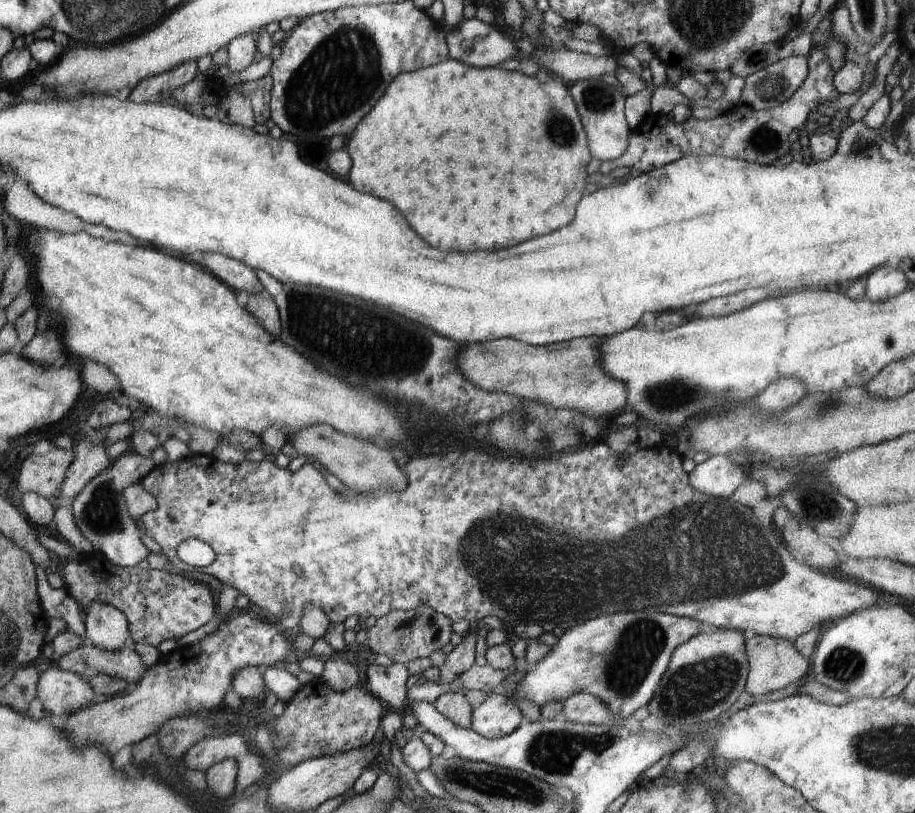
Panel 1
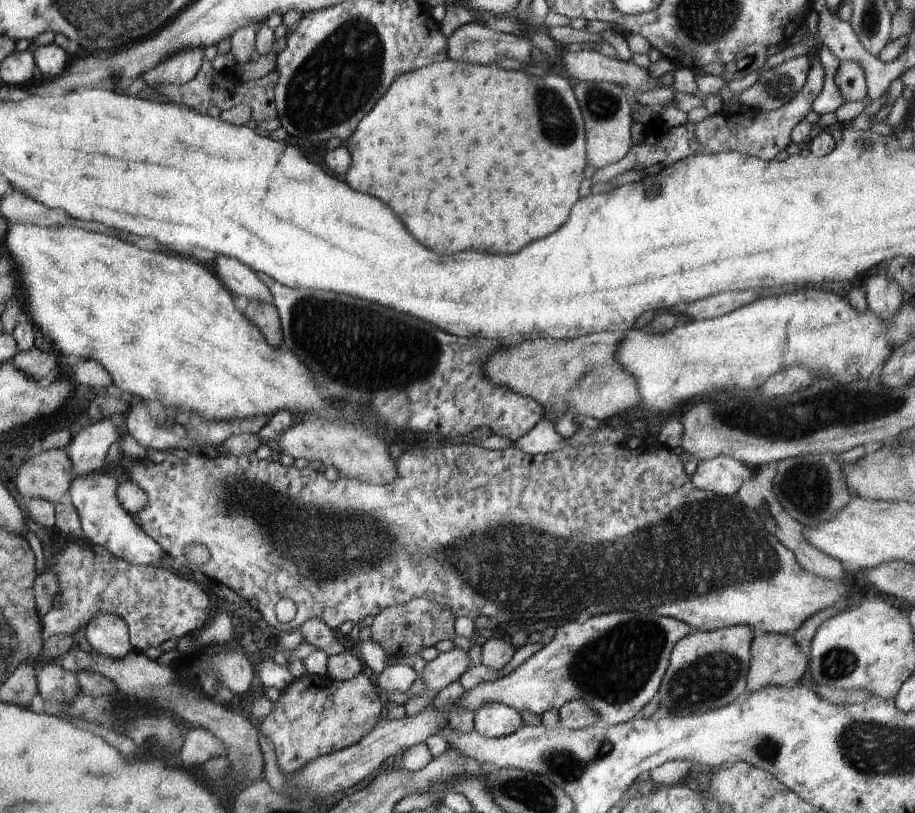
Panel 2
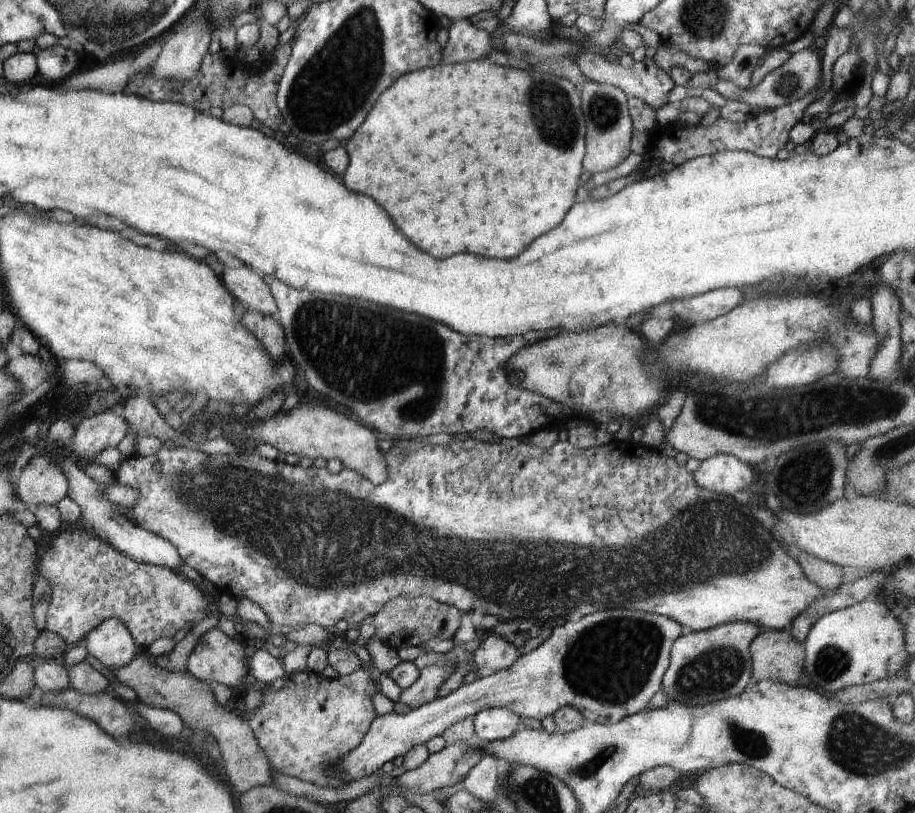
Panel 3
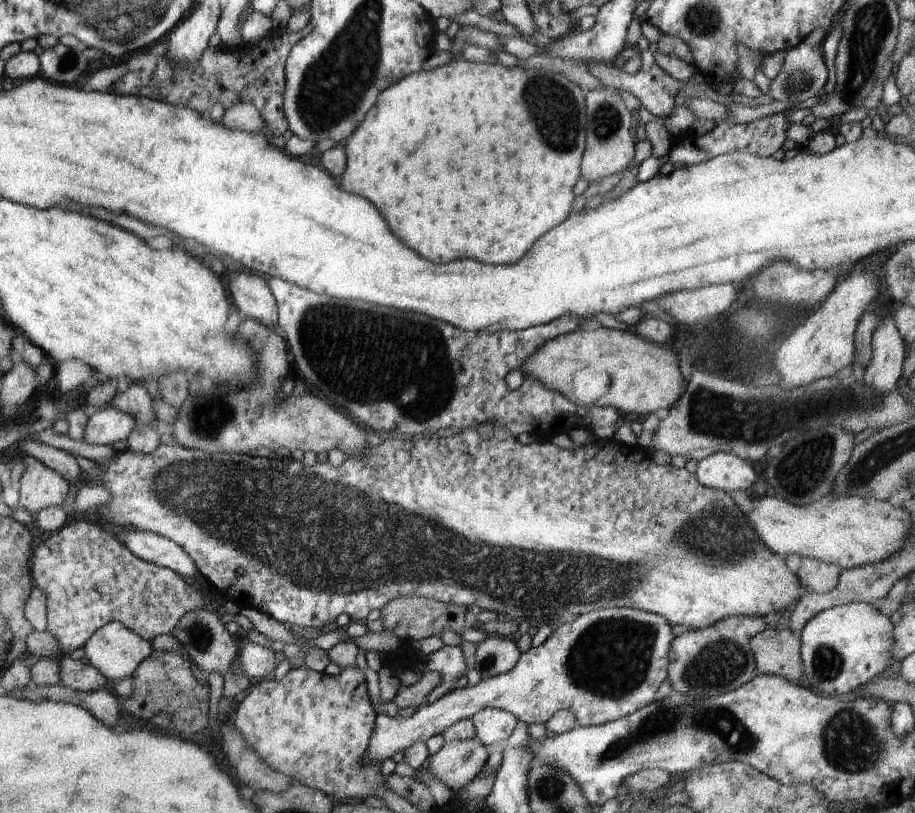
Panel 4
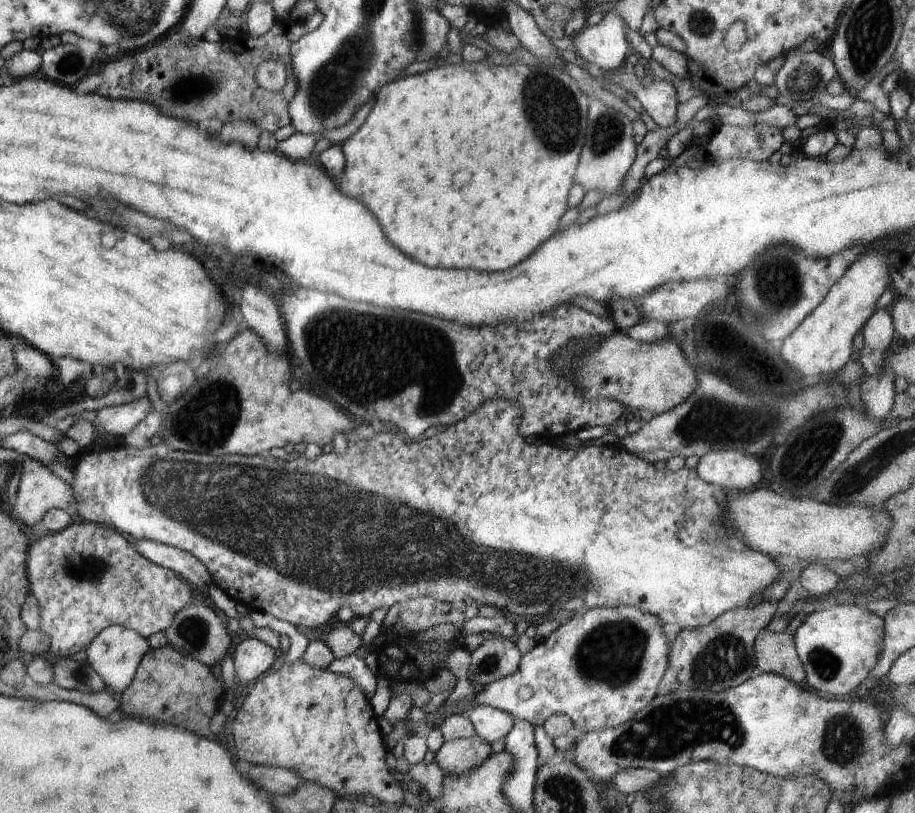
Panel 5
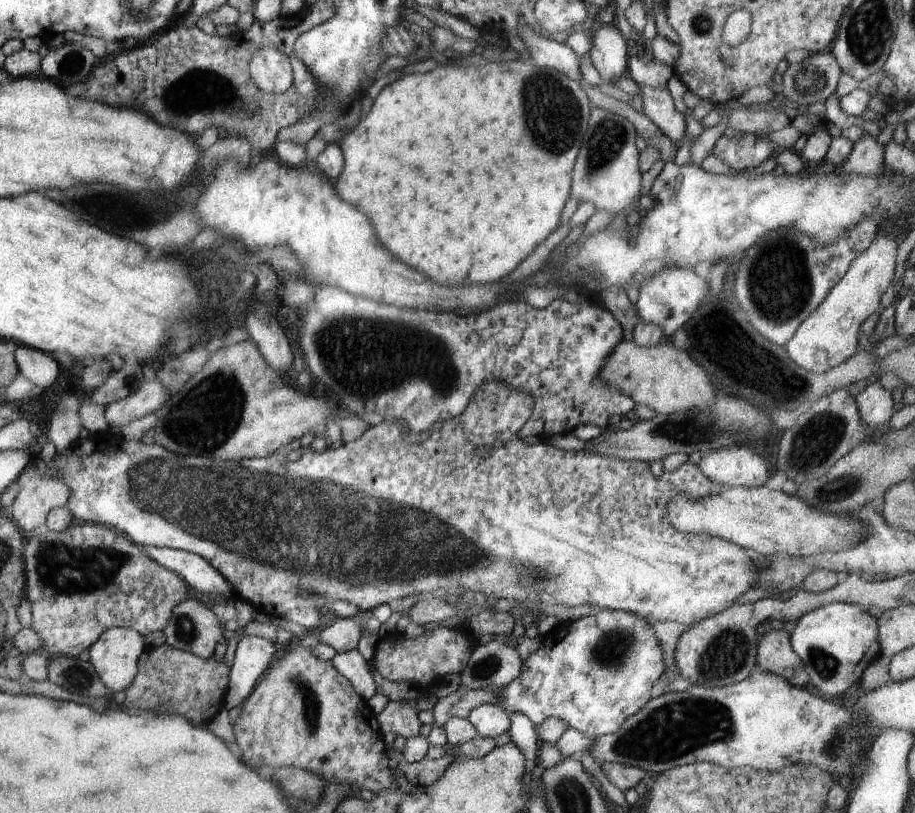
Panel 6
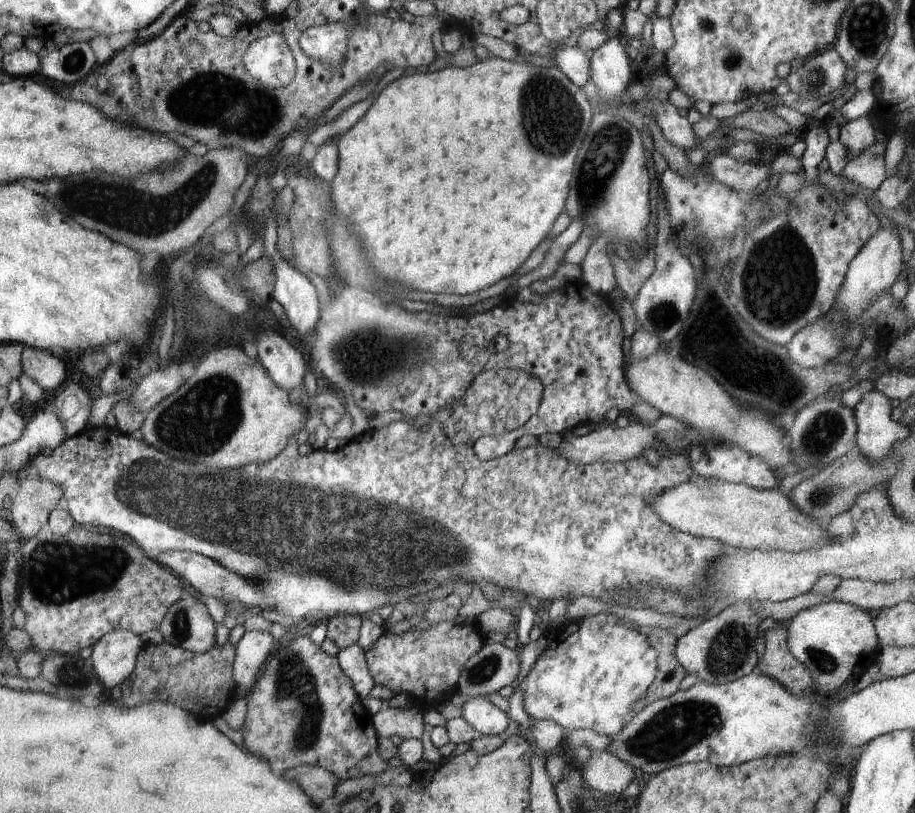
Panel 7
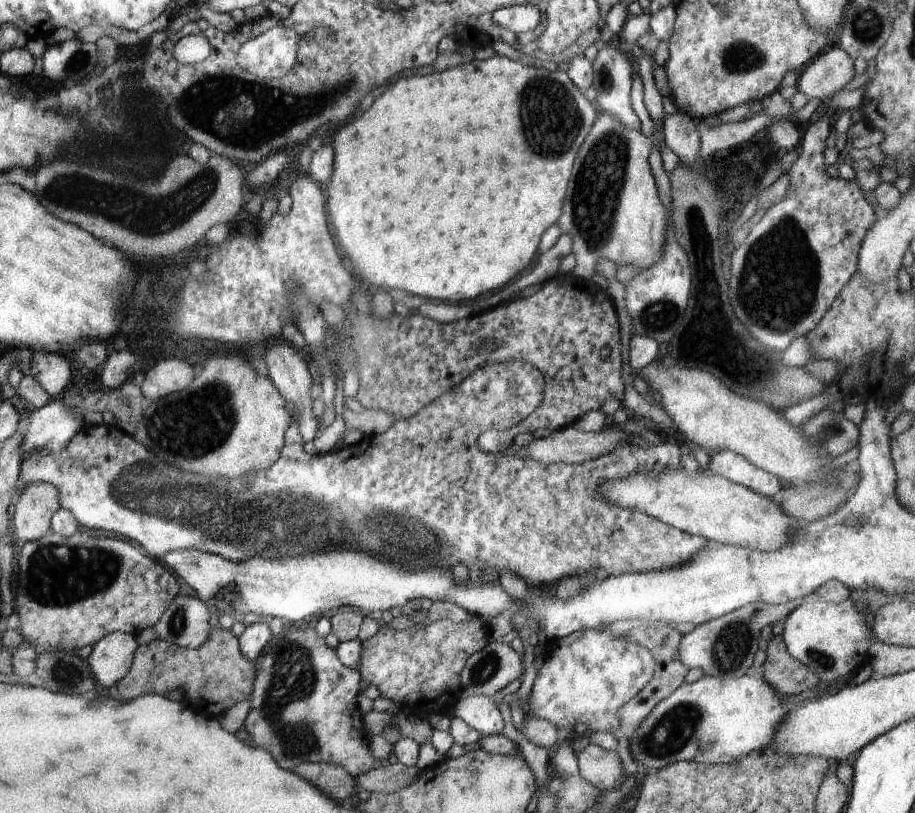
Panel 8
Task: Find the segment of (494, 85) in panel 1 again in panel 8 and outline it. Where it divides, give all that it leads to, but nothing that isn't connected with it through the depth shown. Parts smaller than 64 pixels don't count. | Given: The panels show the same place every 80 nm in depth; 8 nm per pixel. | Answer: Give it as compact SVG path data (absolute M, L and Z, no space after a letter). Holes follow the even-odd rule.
M496 55L490 59L464 63L460 66L436 71L432 76L408 76L376 96L372 108L360 118L354 115L334 136L334 170L326 189L325 205L334 240L345 261L356 264L360 276L372 286L404 290L414 296L424 296L445 303L462 302L476 298L484 292L502 288L516 274L520 274L539 252L540 237L559 219L567 193L566 184L578 148L586 140L599 109L591 103L564 71L550 71L523 65L508 56Z

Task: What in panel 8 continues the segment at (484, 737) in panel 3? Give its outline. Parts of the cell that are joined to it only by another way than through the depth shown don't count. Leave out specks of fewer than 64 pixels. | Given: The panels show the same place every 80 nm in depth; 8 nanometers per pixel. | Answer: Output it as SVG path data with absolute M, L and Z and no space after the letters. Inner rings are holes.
M484 695L462 699L455 704L450 716L461 718L483 736L500 735L504 721L494 700Z

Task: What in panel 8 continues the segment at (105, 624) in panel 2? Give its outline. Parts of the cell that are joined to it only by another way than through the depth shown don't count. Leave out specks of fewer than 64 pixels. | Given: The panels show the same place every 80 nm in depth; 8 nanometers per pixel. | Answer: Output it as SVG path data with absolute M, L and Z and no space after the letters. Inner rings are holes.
M120 631L95 642L91 655L86 659L95 680L106 688L118 684L130 670L138 645L134 635Z

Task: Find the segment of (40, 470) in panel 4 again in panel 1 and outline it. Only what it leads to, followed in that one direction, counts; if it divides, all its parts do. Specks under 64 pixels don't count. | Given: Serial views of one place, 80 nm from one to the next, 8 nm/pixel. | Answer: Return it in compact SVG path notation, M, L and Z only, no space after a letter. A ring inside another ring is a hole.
M56 446L44 456L32 455L20 469L19 490L35 492L49 499L57 498L59 486L74 459L74 449L59 449Z

